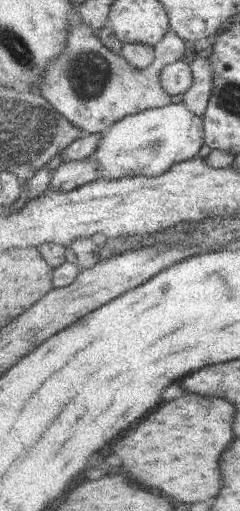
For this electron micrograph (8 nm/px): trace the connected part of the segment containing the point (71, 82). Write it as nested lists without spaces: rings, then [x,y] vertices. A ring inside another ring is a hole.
[[[80,23],[71,28],[71,36],[63,56],[51,64],[41,94],[53,104],[71,124],[82,129],[85,134],[104,135],[113,124],[127,115],[161,108],[171,104],[171,96],[163,88],[161,72],[169,64],[183,58],[187,45],[174,30],[153,46],[155,48],[153,64],[147,70],[139,70],[131,65],[122,54],[107,49],[95,34],[91,26]]]

